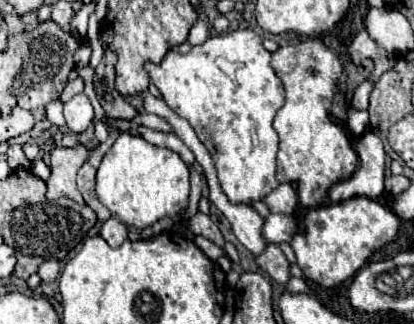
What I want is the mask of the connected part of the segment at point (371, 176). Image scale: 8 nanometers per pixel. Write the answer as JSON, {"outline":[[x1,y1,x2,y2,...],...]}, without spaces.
{"outline":[[367,132,357,144,357,154,361,160,357,172,347,180,337,182,329,190,331,202,349,200,353,196,377,198,383,194,383,190,385,190,385,184,383,184,383,180,385,180,385,150,383,150,381,138,373,132]]}

